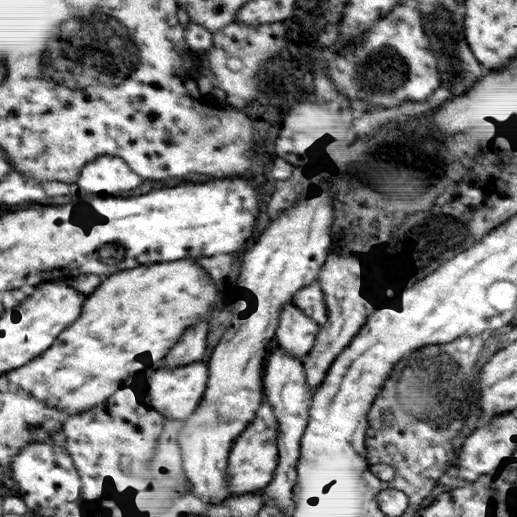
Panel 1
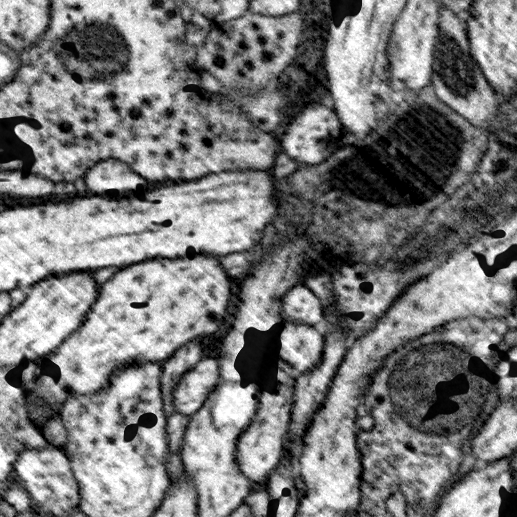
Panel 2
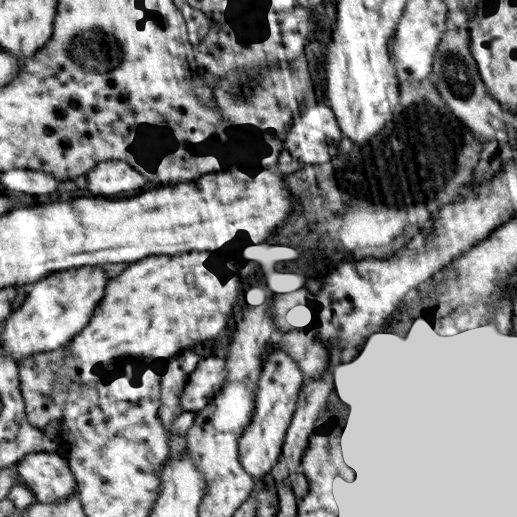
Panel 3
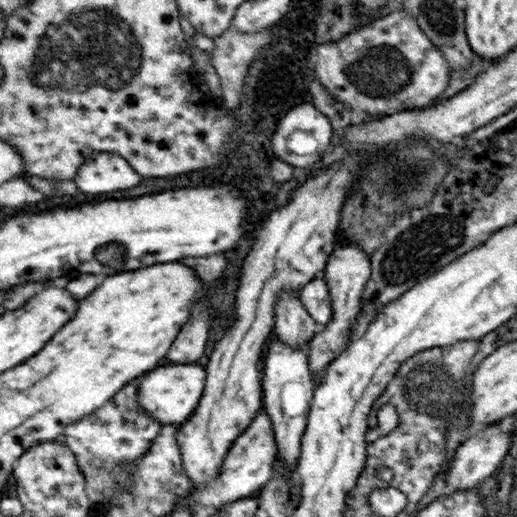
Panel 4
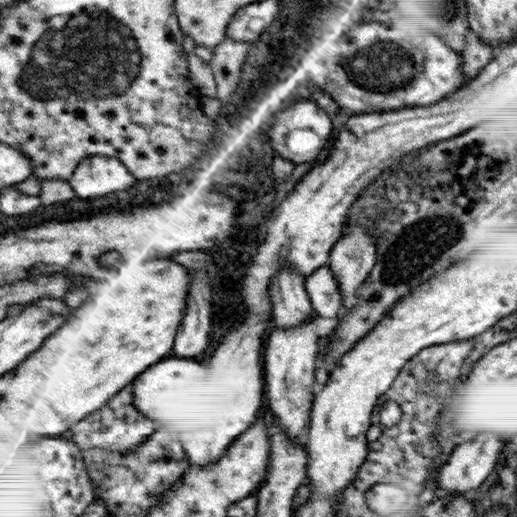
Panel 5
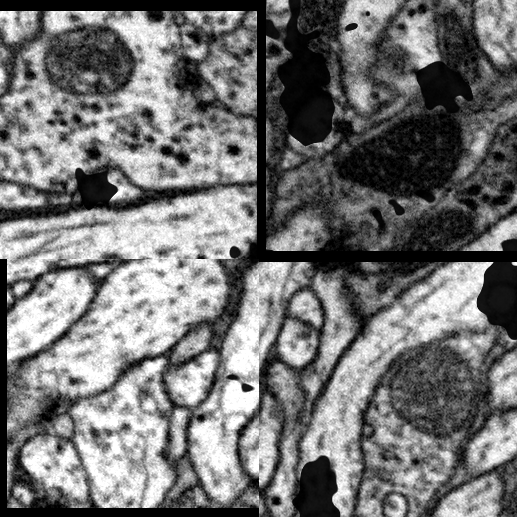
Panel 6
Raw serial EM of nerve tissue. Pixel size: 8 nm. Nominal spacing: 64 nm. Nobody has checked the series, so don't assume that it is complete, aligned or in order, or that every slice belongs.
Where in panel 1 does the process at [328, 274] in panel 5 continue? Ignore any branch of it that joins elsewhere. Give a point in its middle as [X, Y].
[309, 300]

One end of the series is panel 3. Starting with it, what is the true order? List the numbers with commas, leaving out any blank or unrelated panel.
3, 2, 6, 1, 4, 5

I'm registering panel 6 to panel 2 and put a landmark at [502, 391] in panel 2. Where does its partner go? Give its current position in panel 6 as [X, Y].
[501, 394]

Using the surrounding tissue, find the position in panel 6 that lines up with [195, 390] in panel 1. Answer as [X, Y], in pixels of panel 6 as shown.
[201, 381]

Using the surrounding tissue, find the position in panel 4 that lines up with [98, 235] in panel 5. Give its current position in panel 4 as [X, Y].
[101, 231]

